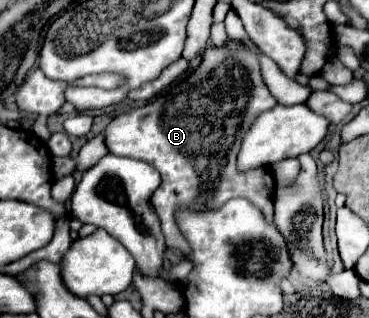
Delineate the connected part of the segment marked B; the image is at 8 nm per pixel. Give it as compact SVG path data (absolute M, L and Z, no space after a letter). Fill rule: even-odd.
M232 40L224 48L206 50L202 54L202 64L198 70L188 74L184 80L176 82L176 86L170 86L164 94L156 96L146 106L140 106L126 114L116 116L104 130L106 148L110 154L142 160L146 164L152 164L160 172L162 184L152 194L152 206L160 218L168 248L178 248L184 254L190 252L188 242L180 236L180 230L174 220L174 208L178 204L188 206L190 210L214 210L214 208L220 208L226 200L240 196L240 198L248 198L254 206L258 206L264 212L266 220L272 220L272 194L274 194L272 172L268 168L256 168L248 172L236 170L236 154L240 150L244 132L260 112L270 110L276 104L266 84L262 82L258 54L260 50L256 46L254 50L248 50L242 44ZM216 68L226 68L224 70L226 74L216 76Z

